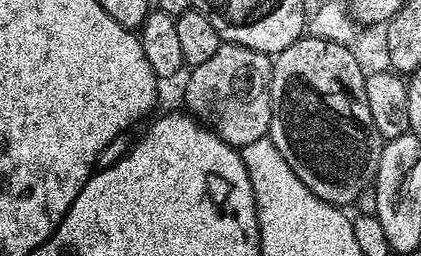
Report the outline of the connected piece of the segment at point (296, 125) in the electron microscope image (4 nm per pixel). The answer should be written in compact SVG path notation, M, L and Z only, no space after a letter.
M305 34L300 39L295 40L290 46L286 46L286 50L275 53L272 61L272 81L270 82L270 94L272 95L272 117L270 118L270 126L268 127L268 136L274 142L274 146L278 146L278 154L282 154L282 158L286 158L286 166L290 166L290 170L294 170L294 174L298 174L300 181L307 186L318 198L322 198L327 204L337 206L349 206L360 195L363 194L364 188L371 189L374 184L372 175L380 168L380 155L384 152L386 141L383 136L378 134L378 130L374 126L374 118L370 118L370 106L366 106L366 68L363 68L361 57L352 53L351 47L347 44L339 44L336 41L328 41L326 38L316 37L311 34Z

